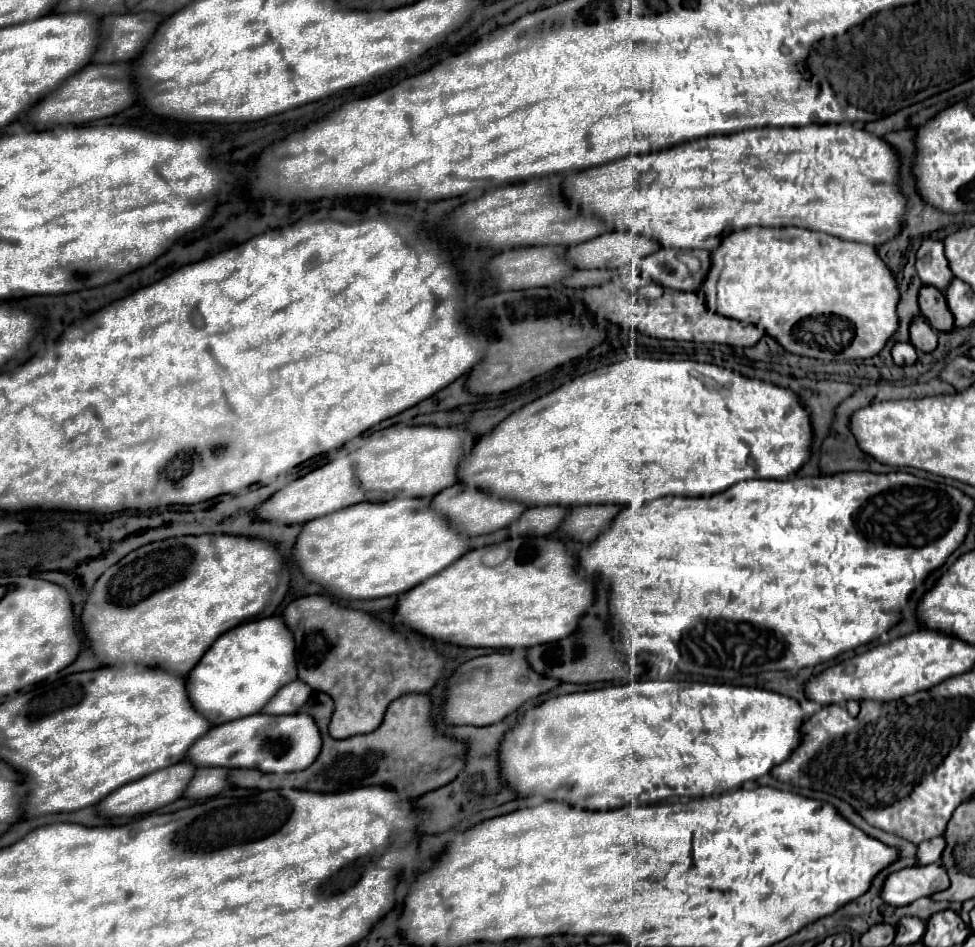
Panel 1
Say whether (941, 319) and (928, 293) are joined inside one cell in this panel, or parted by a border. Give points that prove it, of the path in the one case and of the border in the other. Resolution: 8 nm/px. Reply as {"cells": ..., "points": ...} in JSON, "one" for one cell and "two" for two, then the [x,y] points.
{"cells":"one","points":[[934,311]]}

